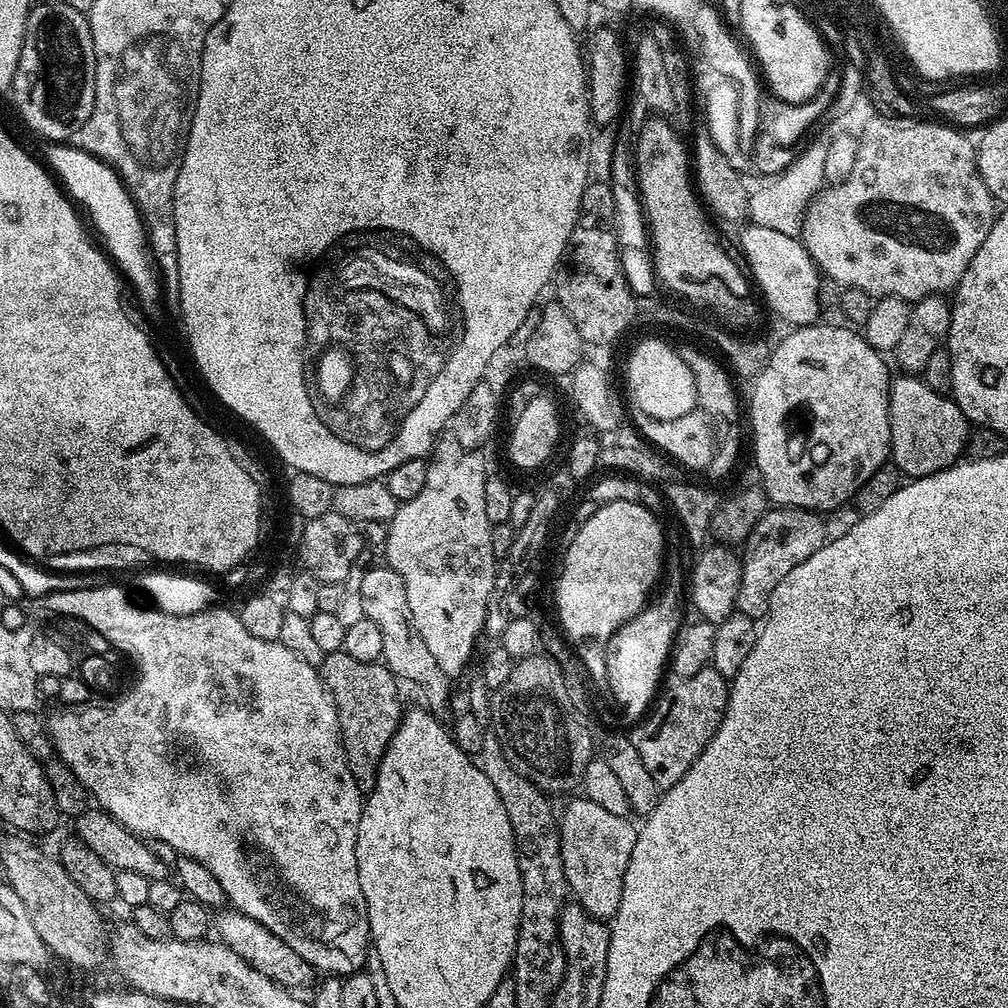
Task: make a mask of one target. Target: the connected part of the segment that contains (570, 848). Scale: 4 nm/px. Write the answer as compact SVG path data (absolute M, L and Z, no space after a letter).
M586 798L572 800L558 816L560 853L564 876L575 903L580 904L598 920L611 921L622 902L622 886L630 854L634 850L637 829L631 819L610 814L598 802Z

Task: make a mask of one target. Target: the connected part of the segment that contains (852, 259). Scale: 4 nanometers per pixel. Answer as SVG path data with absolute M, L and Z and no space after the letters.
M879 114L872 116L872 121L864 128L864 133L859 133L858 154L854 162L854 170L850 170L848 177L840 184L833 184L813 196L808 203L808 209L804 211L804 222L802 225L802 243L812 255L812 260L825 277L828 276L834 283L840 284L841 289L857 288L866 290L873 298L882 296L897 296L909 302L915 302L934 296L947 293L955 289L959 284L962 274L970 266L974 254L986 242L986 234L990 234L992 224L998 215L997 201L992 199L986 182L982 182L980 171L976 165L976 148L967 140L965 133L947 132L942 128L925 127L922 124L897 123L896 121L885 121Z

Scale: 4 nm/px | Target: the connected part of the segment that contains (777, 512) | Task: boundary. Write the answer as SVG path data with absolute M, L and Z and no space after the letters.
M783 506L765 511L763 518L756 523L742 545L740 585L735 611L753 618L767 616L770 598L774 590L778 590L778 582L782 582L782 578L786 578L794 566L806 562L806 558L810 558L810 554L818 551L824 543L824 518L821 513L807 508Z

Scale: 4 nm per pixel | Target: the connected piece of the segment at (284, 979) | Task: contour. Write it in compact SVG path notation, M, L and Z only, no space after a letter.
M228 906L215 913L214 932L215 930L220 935L217 936L219 943L234 954L238 954L238 958L242 958L251 968L258 970L281 988L300 990L296 988L309 987L308 989L311 989L317 983L317 969L306 963L298 954L294 954L294 950L290 950L290 946L286 946L280 938L270 934L266 926L254 922L254 918L236 911L235 908Z

